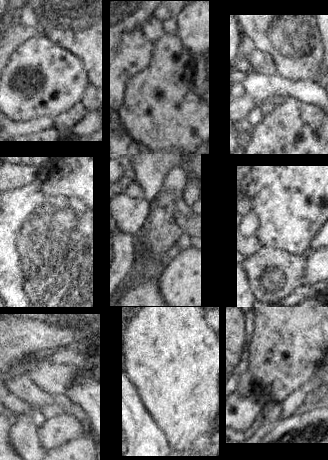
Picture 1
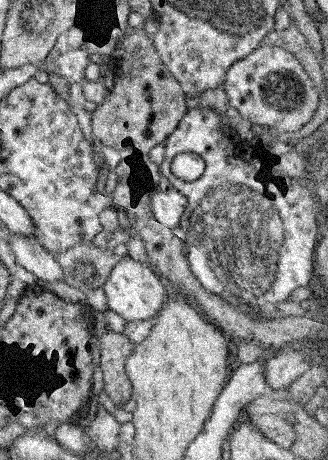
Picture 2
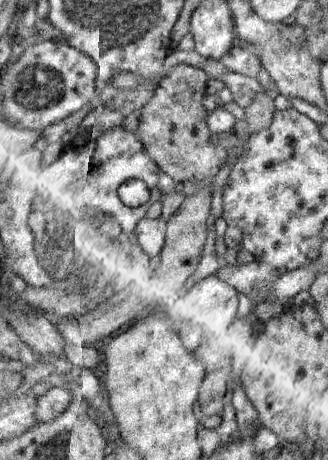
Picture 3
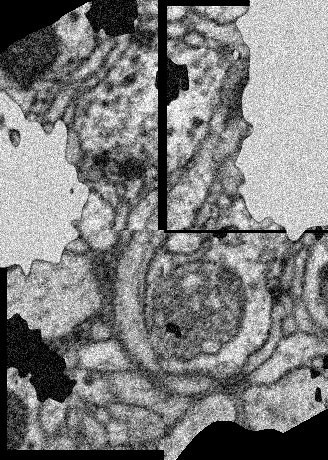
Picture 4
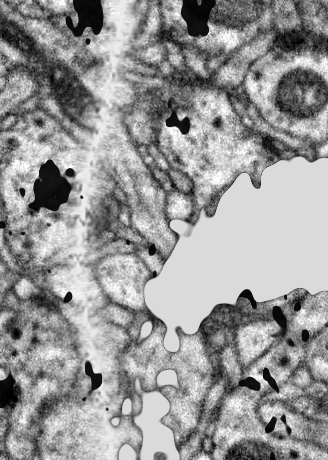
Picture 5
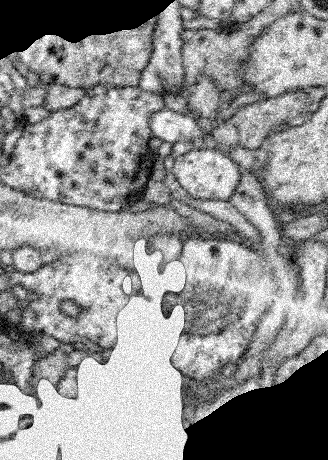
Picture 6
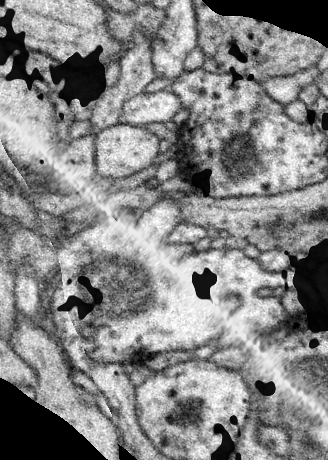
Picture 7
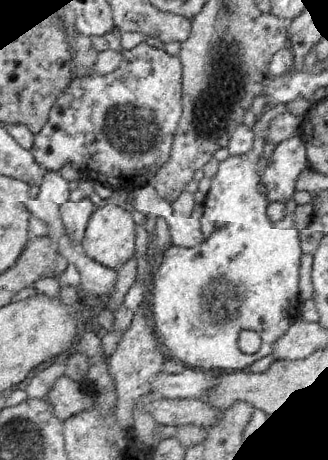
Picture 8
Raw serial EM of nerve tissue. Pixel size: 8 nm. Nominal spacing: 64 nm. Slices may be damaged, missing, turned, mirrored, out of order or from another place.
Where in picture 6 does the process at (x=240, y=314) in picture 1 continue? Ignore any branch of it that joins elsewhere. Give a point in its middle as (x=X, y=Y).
(x=255, y=123)

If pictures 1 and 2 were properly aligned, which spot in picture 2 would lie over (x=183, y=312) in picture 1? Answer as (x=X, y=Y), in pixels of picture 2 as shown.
(x=167, y=323)

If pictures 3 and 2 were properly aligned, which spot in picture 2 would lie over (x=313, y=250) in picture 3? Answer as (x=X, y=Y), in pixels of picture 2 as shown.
(x=30, y=236)

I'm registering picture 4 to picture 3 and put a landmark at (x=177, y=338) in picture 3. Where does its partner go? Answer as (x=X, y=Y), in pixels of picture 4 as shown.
(x=75, y=248)

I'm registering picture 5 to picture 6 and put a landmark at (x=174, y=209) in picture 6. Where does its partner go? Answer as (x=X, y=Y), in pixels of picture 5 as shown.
(x=146, y=237)

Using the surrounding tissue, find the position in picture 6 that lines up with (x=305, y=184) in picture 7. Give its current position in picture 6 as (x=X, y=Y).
(x=23, y=188)

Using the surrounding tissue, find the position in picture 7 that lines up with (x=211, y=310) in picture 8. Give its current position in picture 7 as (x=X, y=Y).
(x=104, y=281)

